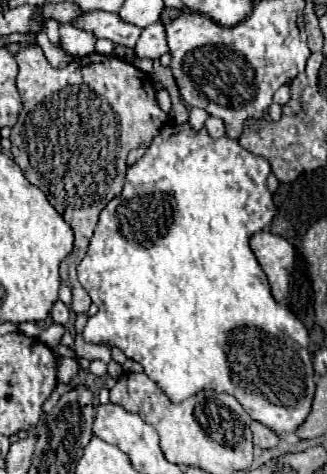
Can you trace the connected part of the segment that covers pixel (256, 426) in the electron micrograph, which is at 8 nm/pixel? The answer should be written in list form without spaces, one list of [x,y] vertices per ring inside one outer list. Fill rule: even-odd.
[[[252,422],[252,434],[254,434],[254,444],[258,448],[274,448],[278,444],[278,434],[274,430],[270,430],[268,426],[260,424],[260,422]]]

